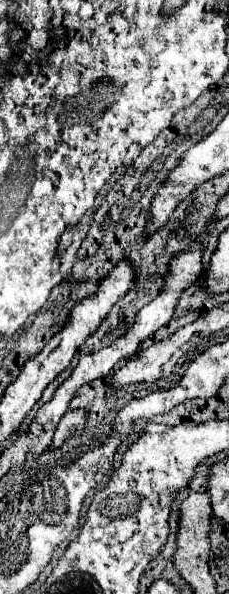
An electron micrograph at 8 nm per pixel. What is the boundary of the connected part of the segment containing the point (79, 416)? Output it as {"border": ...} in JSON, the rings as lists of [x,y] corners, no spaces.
{"border":[[[70,410],[68,414],[64,414],[62,422],[58,424],[56,428],[56,434],[54,434],[54,446],[60,446],[66,442],[66,438],[74,432],[74,430],[82,430],[86,424],[86,412],[84,410]]]}

